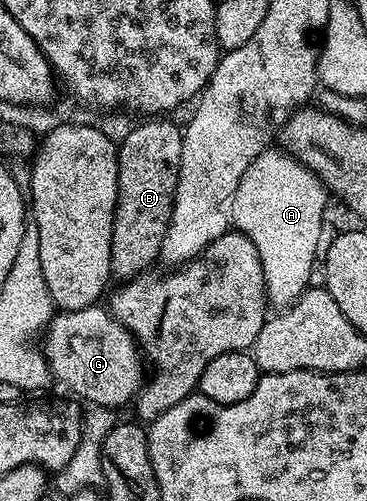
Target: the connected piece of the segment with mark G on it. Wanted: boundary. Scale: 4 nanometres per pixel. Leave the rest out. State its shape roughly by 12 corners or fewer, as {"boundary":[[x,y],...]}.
{"boundary":[[109,308],[58,311],[51,374],[94,407],[131,400],[144,357]]}

